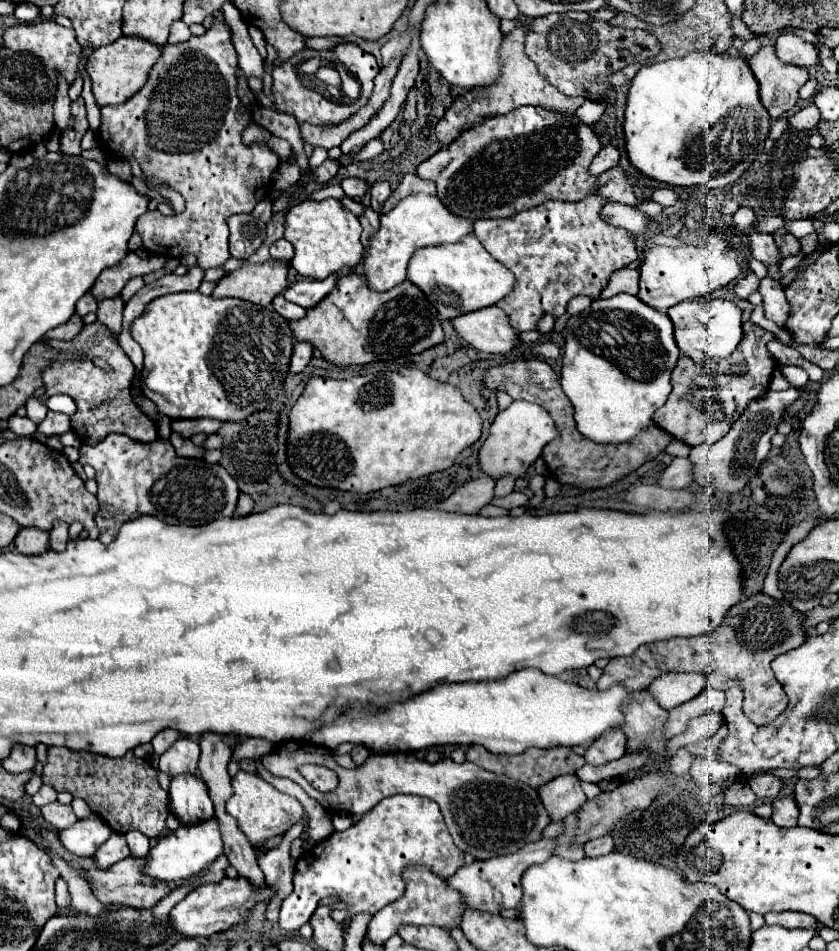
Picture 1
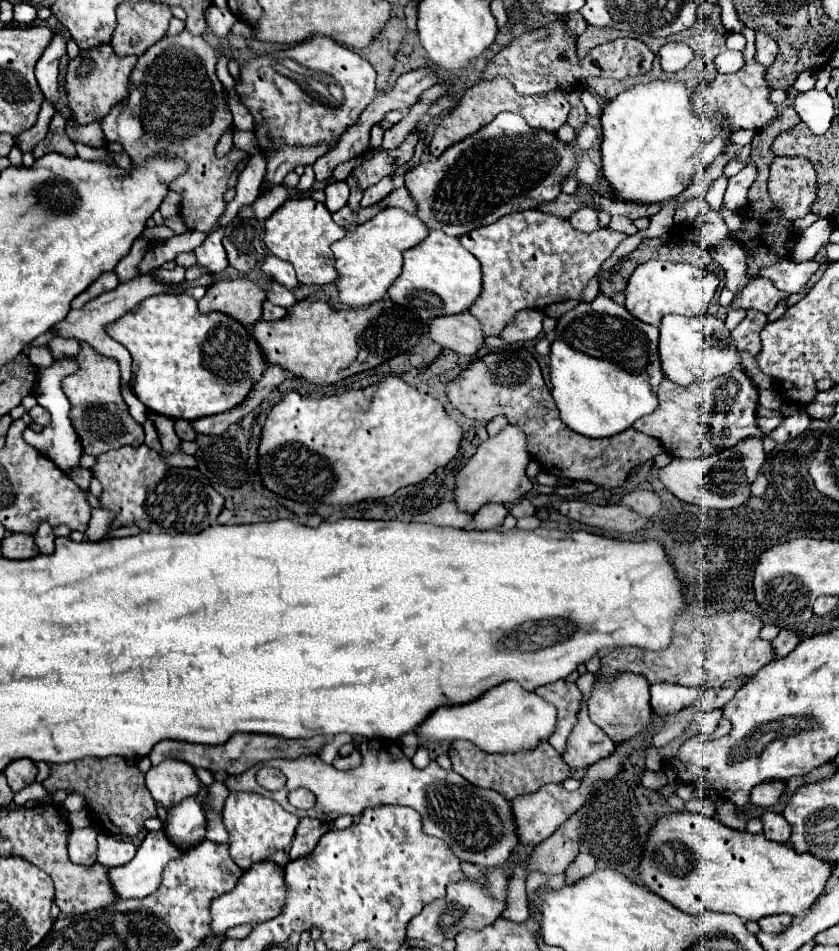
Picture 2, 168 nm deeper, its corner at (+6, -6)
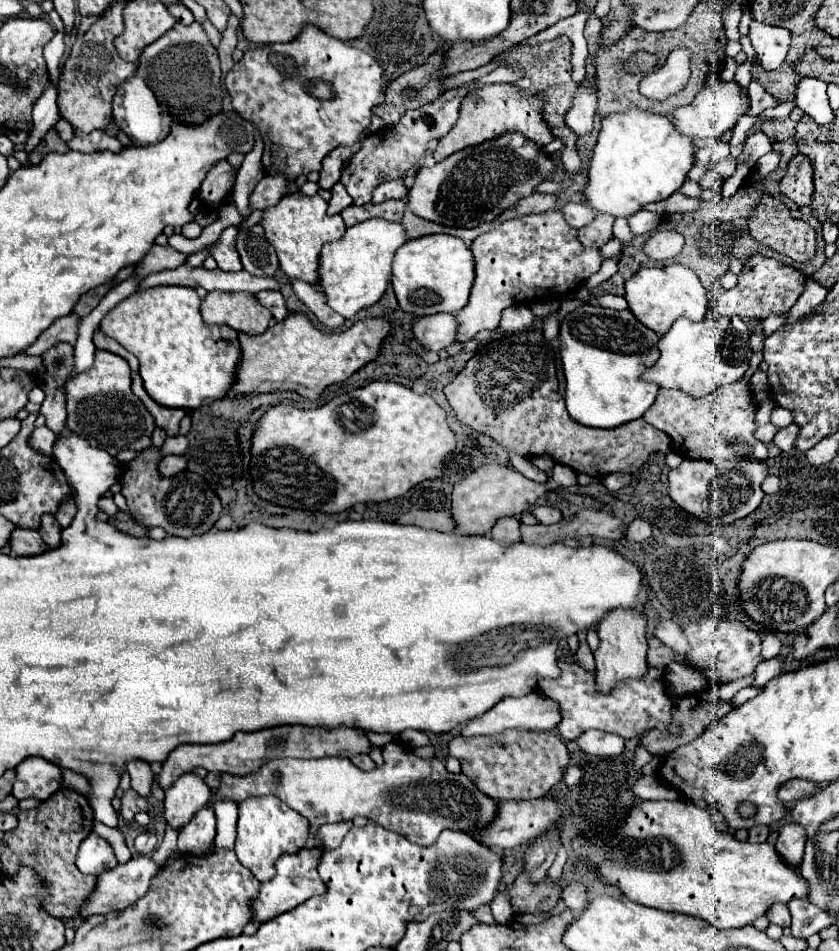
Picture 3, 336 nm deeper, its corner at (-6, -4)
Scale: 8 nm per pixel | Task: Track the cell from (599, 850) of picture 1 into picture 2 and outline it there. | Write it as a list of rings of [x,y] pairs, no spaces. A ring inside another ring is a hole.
[[[579,853],[577,857],[575,857],[575,861],[567,867],[567,883],[573,883],[573,881],[577,881],[577,879],[581,879],[581,877],[585,877],[585,875],[589,875],[589,873],[593,873],[595,871],[595,859],[589,855],[589,853]]]

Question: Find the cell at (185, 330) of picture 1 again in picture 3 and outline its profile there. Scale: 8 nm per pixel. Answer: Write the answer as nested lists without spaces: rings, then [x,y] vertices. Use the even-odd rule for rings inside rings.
[[[161,285],[127,297],[99,325],[107,337],[119,341],[139,359],[143,385],[159,405],[191,411],[203,399],[223,399],[235,383],[233,375],[241,359],[237,331],[227,325],[205,325],[199,305],[195,289]]]

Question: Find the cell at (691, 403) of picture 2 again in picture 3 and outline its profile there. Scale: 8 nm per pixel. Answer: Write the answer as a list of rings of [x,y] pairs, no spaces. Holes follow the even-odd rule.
[[[737,381],[701,399],[687,397],[683,391],[677,389],[659,389],[655,397],[655,405],[647,409],[643,419],[653,427],[657,427],[659,431],[667,433],[673,441],[673,451],[679,453],[681,457],[689,457],[689,459],[703,457],[703,459],[711,459],[713,463],[733,461],[733,459],[765,461],[767,447],[765,443],[753,437],[755,413],[757,413],[757,405],[753,403],[749,385],[741,385]]]

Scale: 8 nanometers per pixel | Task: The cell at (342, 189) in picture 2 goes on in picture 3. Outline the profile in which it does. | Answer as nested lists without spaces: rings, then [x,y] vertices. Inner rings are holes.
[[[335,183],[333,189],[331,189],[331,201],[329,201],[329,209],[327,209],[327,215],[335,215],[335,213],[341,213],[345,207],[349,207],[353,203],[353,199],[349,197],[349,193],[345,191],[345,187],[341,183]]]

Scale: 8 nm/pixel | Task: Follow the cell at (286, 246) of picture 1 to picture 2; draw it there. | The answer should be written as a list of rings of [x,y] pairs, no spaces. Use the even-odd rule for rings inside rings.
[[[267,255],[265,261],[261,263],[261,271],[269,277],[273,277],[277,283],[285,285],[287,289],[295,289],[299,285],[297,277],[295,277],[295,269],[289,261],[283,261],[275,255]]]

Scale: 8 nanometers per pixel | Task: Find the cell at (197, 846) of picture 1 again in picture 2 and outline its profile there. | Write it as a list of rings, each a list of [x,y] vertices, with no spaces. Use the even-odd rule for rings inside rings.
[[[151,831],[145,841],[141,843],[141,847],[137,849],[137,855],[121,865],[121,867],[113,867],[109,869],[109,877],[111,877],[111,883],[115,887],[115,893],[121,897],[121,899],[141,899],[141,897],[147,897],[151,895],[157,887],[159,887],[159,881],[163,879],[163,871],[167,867],[167,863],[179,859],[183,855],[183,851],[179,847],[175,847],[163,831]]]

